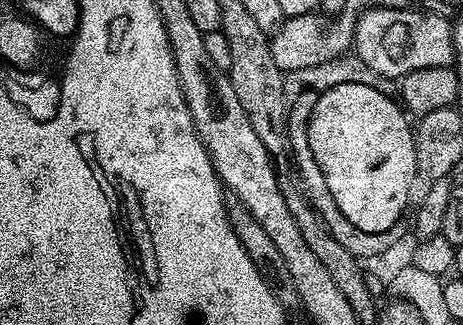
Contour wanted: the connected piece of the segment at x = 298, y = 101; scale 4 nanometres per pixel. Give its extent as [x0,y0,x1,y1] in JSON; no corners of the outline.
[288,93,407,260]

